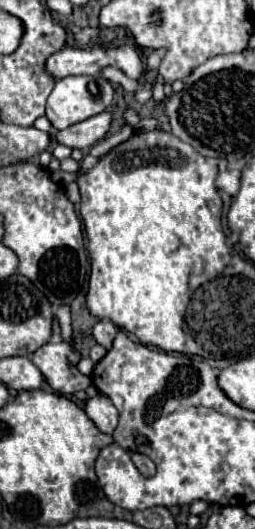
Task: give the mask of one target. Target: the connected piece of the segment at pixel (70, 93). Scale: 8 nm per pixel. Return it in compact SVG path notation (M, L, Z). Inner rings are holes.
M67 76L55 82L51 96L47 98L47 118L55 130L69 128L81 120L101 114L113 102L113 86L99 76Z

